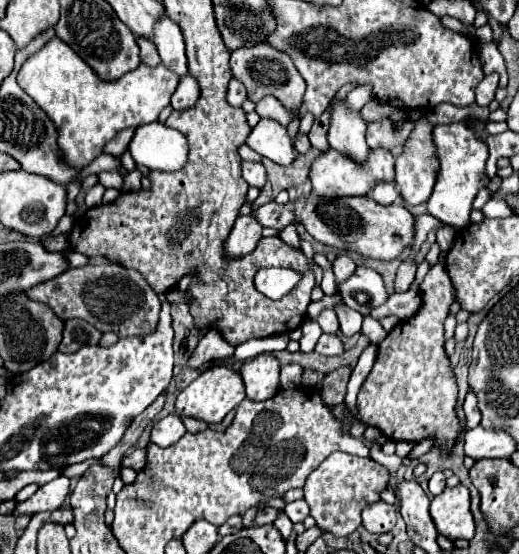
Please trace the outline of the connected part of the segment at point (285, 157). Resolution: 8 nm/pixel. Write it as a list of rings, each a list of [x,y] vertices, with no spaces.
[[[259,121],[259,125],[251,131],[247,145],[281,167],[291,165],[295,159],[293,139],[277,121]]]

